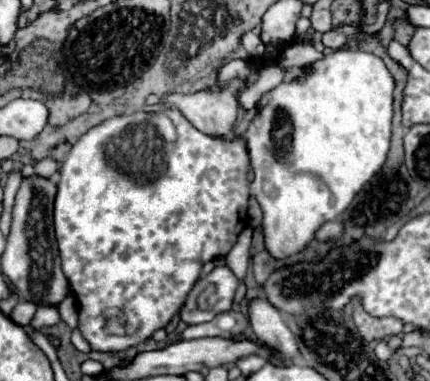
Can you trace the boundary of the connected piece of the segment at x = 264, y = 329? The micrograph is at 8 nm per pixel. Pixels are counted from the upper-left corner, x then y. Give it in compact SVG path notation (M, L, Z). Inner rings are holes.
M255 297L249 301L249 323L257 335L257 339L277 351L283 353L283 359L271 359L277 365L291 365L297 357L297 343L293 333L283 321L283 313L275 311L271 303L263 297Z

